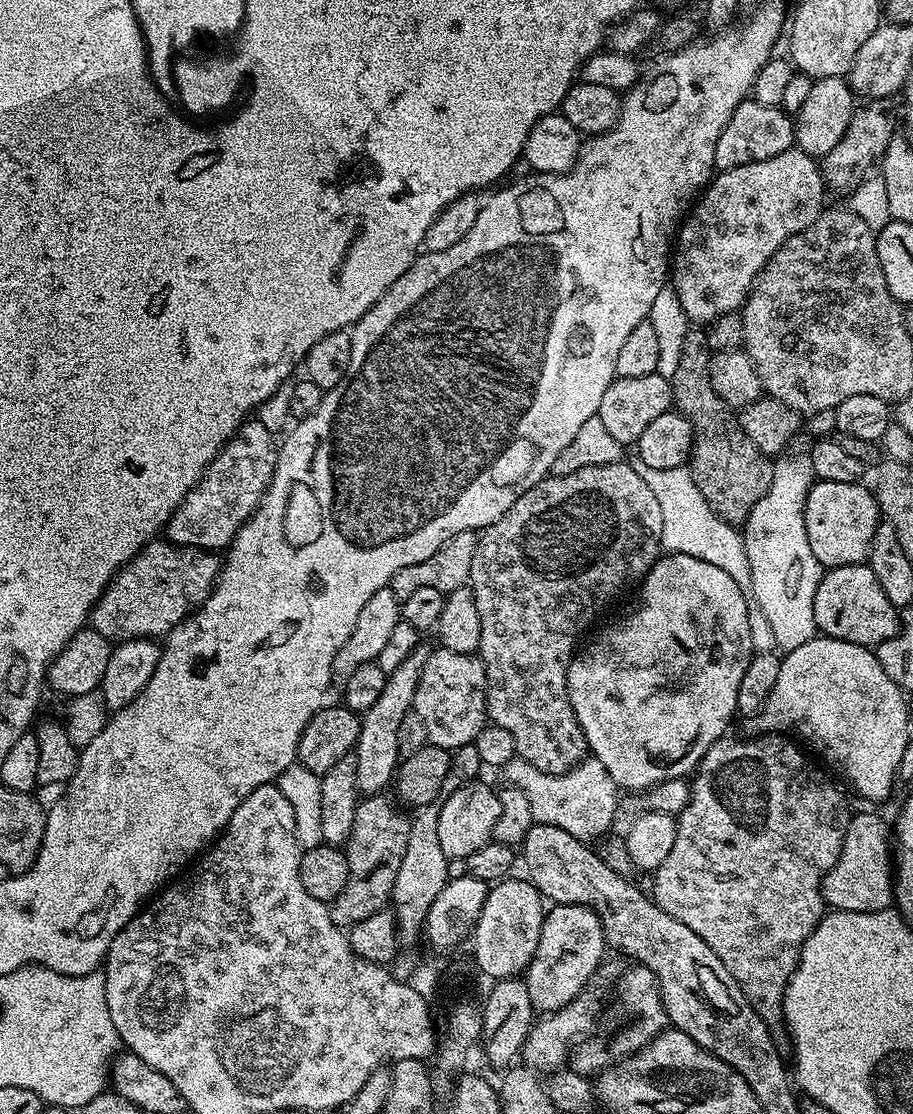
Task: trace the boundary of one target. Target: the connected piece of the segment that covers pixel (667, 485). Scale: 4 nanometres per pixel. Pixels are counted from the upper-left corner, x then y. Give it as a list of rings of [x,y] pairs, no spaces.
[[[637,463],[635,469],[642,482],[650,486],[654,498],[658,498],[658,507],[662,509],[661,549],[668,554],[681,552],[690,558],[702,558],[702,562],[720,567],[744,596],[751,597],[750,558],[746,558],[741,529],[735,524],[726,523],[718,518],[718,514],[714,514],[714,510],[710,510],[710,502],[706,502],[706,498],[702,498],[702,490],[694,486],[687,466],[674,470],[653,470],[651,466]]]

